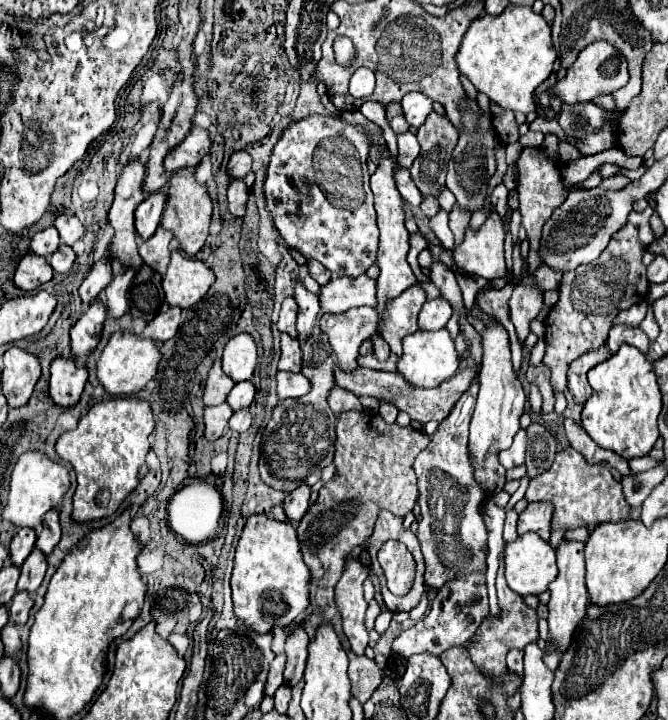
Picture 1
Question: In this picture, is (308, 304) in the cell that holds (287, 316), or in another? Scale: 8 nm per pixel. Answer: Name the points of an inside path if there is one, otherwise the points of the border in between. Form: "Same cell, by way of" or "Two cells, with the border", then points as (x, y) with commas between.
Two cells, with the border (294, 296), (298, 304), (298, 318), (296, 321), (298, 338)

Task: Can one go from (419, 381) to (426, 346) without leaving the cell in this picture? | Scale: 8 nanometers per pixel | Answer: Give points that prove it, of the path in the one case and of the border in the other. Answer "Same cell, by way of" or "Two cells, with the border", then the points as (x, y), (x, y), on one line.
Same cell, by way of (422, 364)

